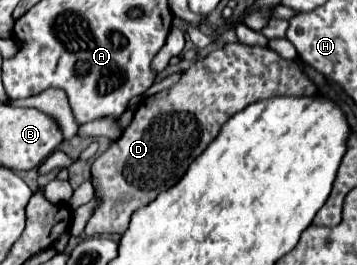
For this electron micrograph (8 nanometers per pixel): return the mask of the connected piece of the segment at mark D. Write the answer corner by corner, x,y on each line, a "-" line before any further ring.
233,43
209,53
201,61
195,61
183,73
177,85
143,99
133,115
131,125
123,131
123,135
115,143
111,143
111,147
105,153
101,153
95,159
91,175
93,175
93,183
101,191
103,203
87,221
85,235
87,237
113,235
113,233
121,235
129,225
131,213
151,203
161,191
173,187
185,175
189,163
195,157
199,157
205,151
205,147
217,137
217,133
227,123
227,119
243,111
247,105
263,99
271,99
271,97
315,97
315,95
319,95
319,89
313,85
313,81
307,79
307,75
299,69
299,65
295,61
281,59
269,47
247,47
247,45

